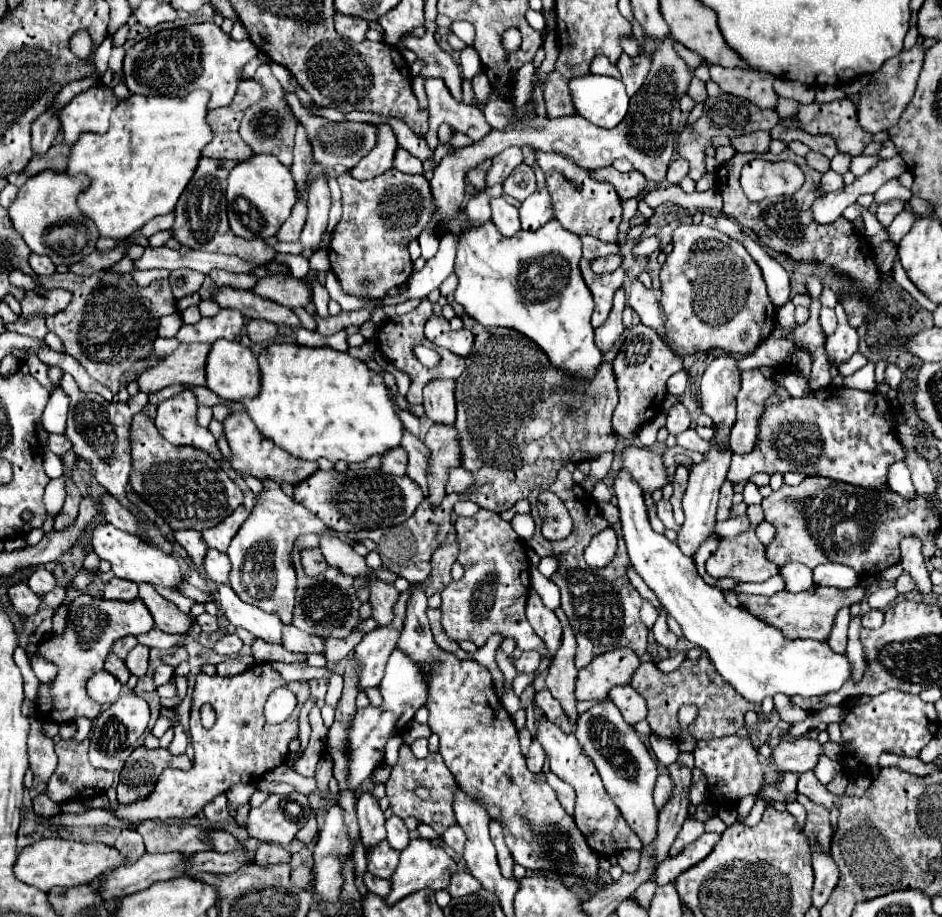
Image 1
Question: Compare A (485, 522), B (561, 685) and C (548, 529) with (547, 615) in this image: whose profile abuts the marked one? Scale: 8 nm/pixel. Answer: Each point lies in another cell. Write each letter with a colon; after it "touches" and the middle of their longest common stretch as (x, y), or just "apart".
A: touches (531, 625)
B: touches (561, 631)
C: apart

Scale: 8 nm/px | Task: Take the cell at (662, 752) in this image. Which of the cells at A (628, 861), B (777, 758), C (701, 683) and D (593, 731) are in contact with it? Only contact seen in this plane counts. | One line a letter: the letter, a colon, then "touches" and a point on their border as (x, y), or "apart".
A: apart
B: apart
C: touches (663, 736)
D: touches (651, 754)

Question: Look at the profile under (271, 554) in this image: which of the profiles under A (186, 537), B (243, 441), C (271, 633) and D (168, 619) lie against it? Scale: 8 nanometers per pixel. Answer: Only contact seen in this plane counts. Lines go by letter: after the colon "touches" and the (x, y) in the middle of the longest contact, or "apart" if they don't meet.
A: apart
B: touches (272, 479)
C: touches (254, 604)
D: apart

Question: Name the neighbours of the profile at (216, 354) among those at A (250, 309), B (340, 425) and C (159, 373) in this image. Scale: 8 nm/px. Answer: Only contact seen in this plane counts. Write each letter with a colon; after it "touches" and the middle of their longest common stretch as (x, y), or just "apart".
A: apart
B: touches (258, 384)
C: touches (205, 364)

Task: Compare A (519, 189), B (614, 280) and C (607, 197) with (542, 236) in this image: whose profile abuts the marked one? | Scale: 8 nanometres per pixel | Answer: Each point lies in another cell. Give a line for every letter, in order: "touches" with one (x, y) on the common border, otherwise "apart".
A: apart
B: touches (589, 292)
C: touches (566, 228)

